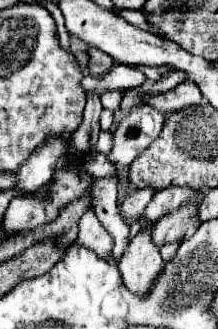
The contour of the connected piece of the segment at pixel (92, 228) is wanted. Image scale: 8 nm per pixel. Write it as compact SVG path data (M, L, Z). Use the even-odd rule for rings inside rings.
M92 207L82 215L80 219L80 233L78 233L78 243L92 249L100 259L104 259L108 265L118 267L118 259L112 255L112 237L110 233L102 227L102 223L96 219Z

